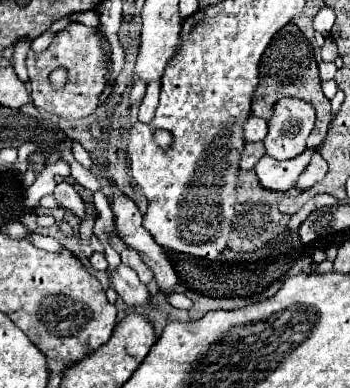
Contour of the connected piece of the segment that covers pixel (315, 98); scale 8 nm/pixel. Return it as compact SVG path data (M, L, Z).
M287 23L271 41L271 45L267 47L267 51L261 57L261 65L259 65L259 87L255 91L255 103L253 103L253 115L255 117L263 117L263 119L271 119L273 115L273 107L279 99L283 97L299 97L305 99L307 103L311 103L317 111L317 121L315 127L307 139L307 147L319 147L321 141L327 135L329 123L331 123L331 105L329 99L323 95L321 91L321 77L319 77L319 69L317 69L317 61L313 55L313 47L311 43L303 37L303 33L299 31L299 27L295 23Z

